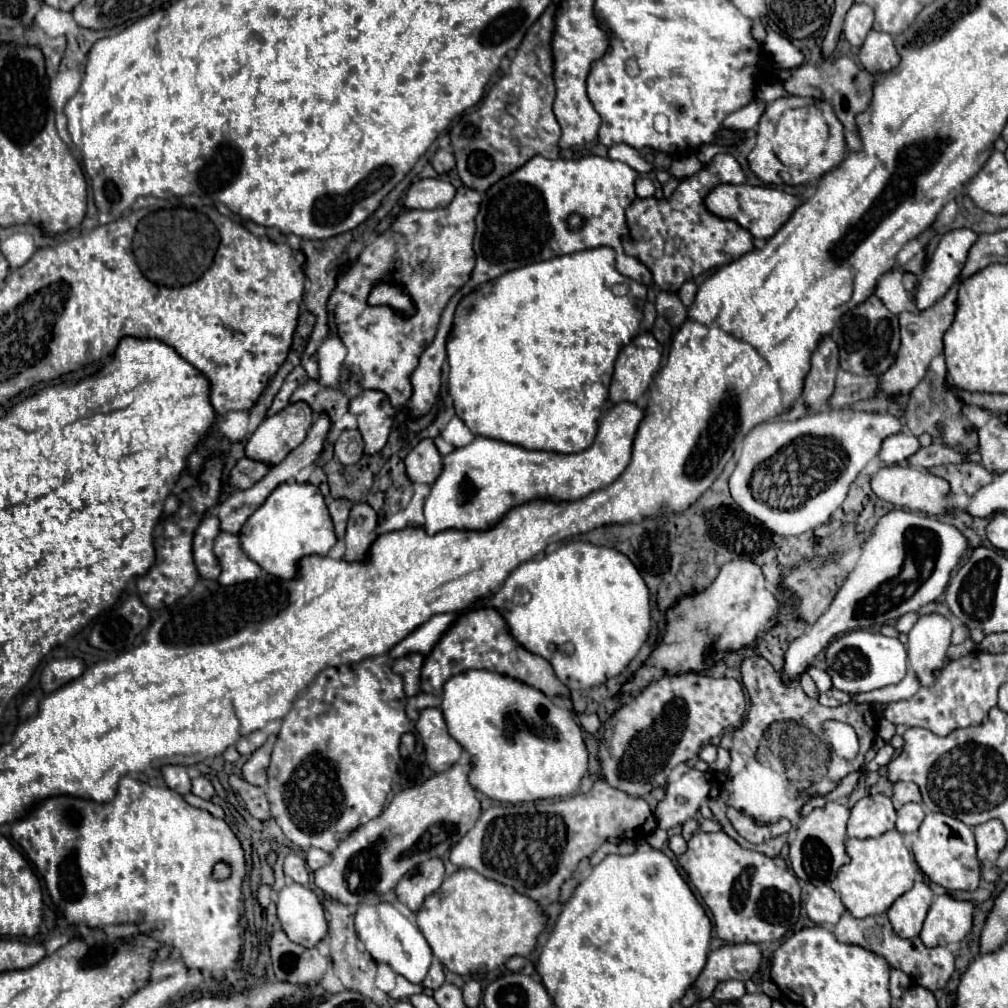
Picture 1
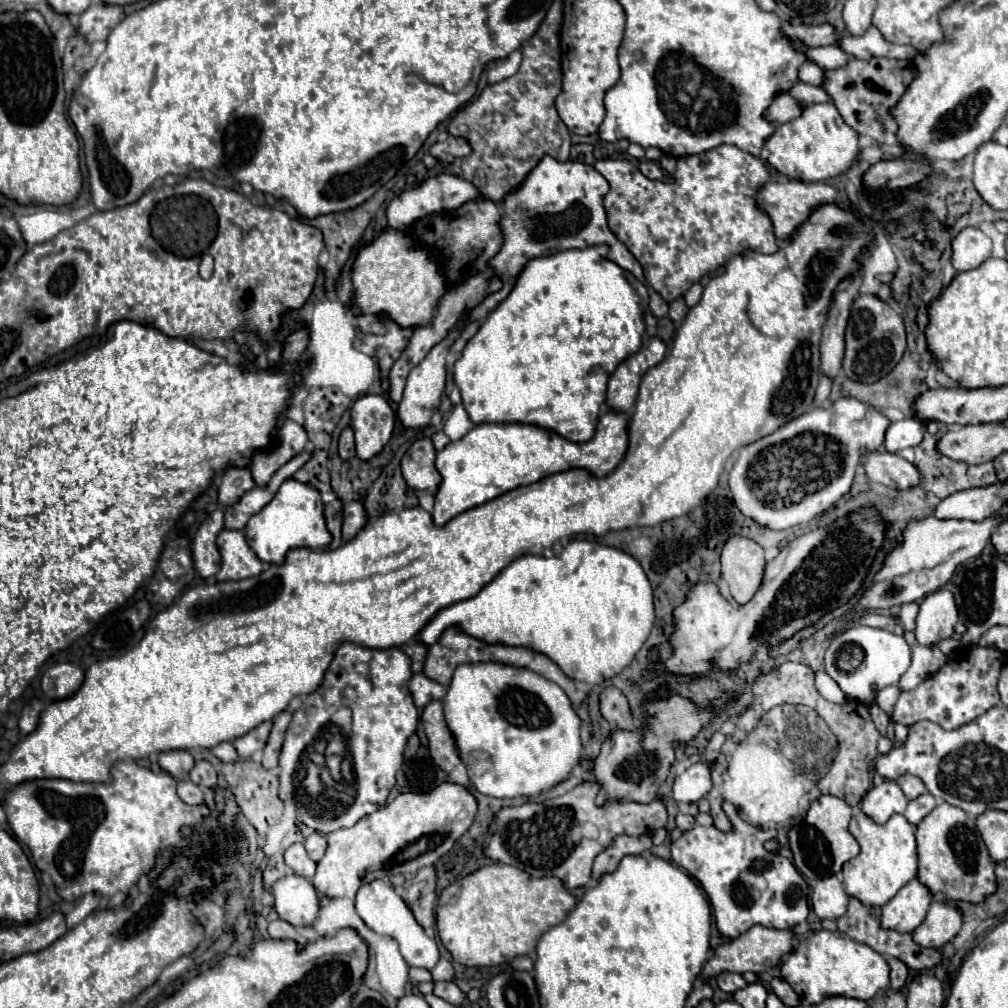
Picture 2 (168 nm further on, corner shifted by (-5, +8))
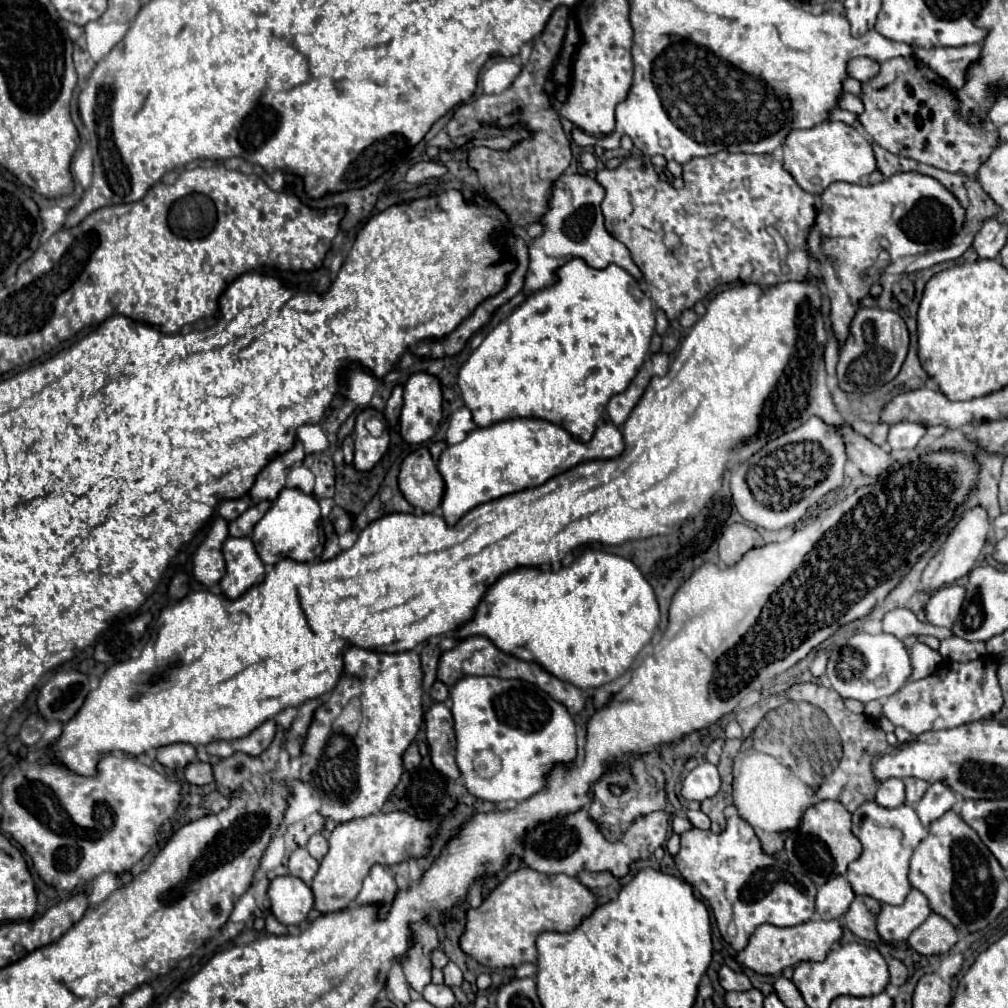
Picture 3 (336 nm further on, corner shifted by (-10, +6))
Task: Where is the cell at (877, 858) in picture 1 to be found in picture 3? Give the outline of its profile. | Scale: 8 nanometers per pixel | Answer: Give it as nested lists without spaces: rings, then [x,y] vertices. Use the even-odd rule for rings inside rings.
[[[875,801],[863,803],[853,813],[853,833],[863,845],[863,853],[847,869],[847,881],[857,895],[867,895],[887,905],[901,905],[911,891],[909,859],[915,847],[925,839],[927,829],[921,825],[917,813],[909,805],[897,809],[883,809]]]

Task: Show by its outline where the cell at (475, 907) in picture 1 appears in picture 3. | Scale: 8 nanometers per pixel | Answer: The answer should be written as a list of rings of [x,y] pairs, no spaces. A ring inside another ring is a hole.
[[[521,867],[509,873],[477,909],[465,911],[465,929],[459,937],[459,947],[473,961],[491,969],[535,963],[535,939],[543,931],[571,931],[593,909],[595,895],[577,879],[563,873],[543,875]]]

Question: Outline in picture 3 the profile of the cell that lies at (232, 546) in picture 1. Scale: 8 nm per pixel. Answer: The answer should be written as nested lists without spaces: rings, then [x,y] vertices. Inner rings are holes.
[[[227,537],[223,543],[223,557],[227,563],[227,573],[219,585],[225,597],[237,599],[265,579],[265,565],[249,537]]]

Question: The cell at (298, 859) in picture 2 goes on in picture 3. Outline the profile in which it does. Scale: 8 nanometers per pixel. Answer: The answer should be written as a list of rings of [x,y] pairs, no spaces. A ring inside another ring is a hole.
[[[295,849],[289,857],[289,873],[293,877],[303,879],[307,885],[313,881],[313,877],[319,871],[319,863],[307,853],[307,849]]]

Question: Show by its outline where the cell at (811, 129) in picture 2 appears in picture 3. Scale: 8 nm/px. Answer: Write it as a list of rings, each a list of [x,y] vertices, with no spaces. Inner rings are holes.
[[[825,121],[811,129],[793,129],[783,141],[783,167],[793,175],[801,189],[819,195],[829,183],[857,183],[875,171],[875,155],[871,141],[855,127],[843,121]]]

